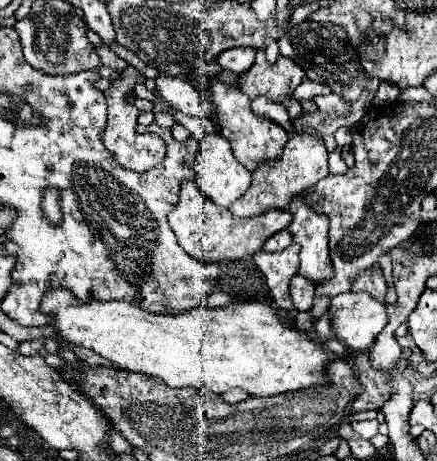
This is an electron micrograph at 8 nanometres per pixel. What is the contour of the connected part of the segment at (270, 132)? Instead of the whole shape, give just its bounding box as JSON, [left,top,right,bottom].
[204,79,289,170]

